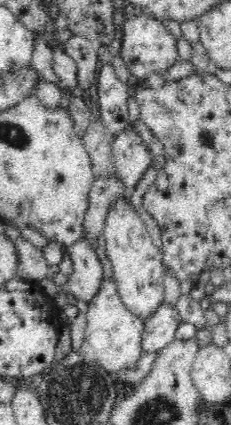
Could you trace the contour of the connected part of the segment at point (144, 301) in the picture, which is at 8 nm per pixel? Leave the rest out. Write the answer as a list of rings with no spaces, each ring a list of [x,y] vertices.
[[[128,193],[115,200],[109,208],[101,244],[112,263],[113,277],[123,304],[145,321],[164,301],[166,269],[160,248],[153,243],[138,210],[127,202],[127,198]]]

